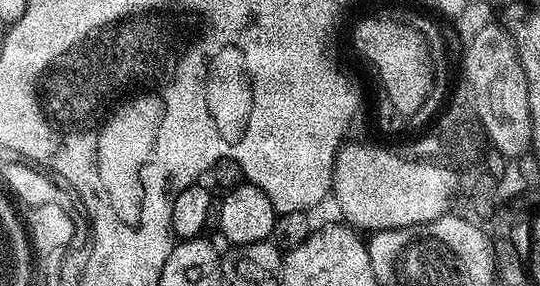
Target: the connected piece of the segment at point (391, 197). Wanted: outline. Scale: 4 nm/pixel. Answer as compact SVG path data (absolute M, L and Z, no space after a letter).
M348 141L339 147L339 155L335 158L335 171L331 177L331 188L333 191L333 202L335 198L336 204L339 205L340 212L348 218L344 219L346 219L356 231L364 232L363 230L367 230L366 232L374 232L377 230L396 230L397 228L405 228L406 226L420 226L422 222L432 222L448 213L449 209L445 206L447 197L457 191L457 184L455 184L457 174L452 167L436 166L435 163L430 160L414 160L415 162L410 162L407 158L394 158L389 151L382 150L379 146L370 146L367 142L350 142L351 141Z

